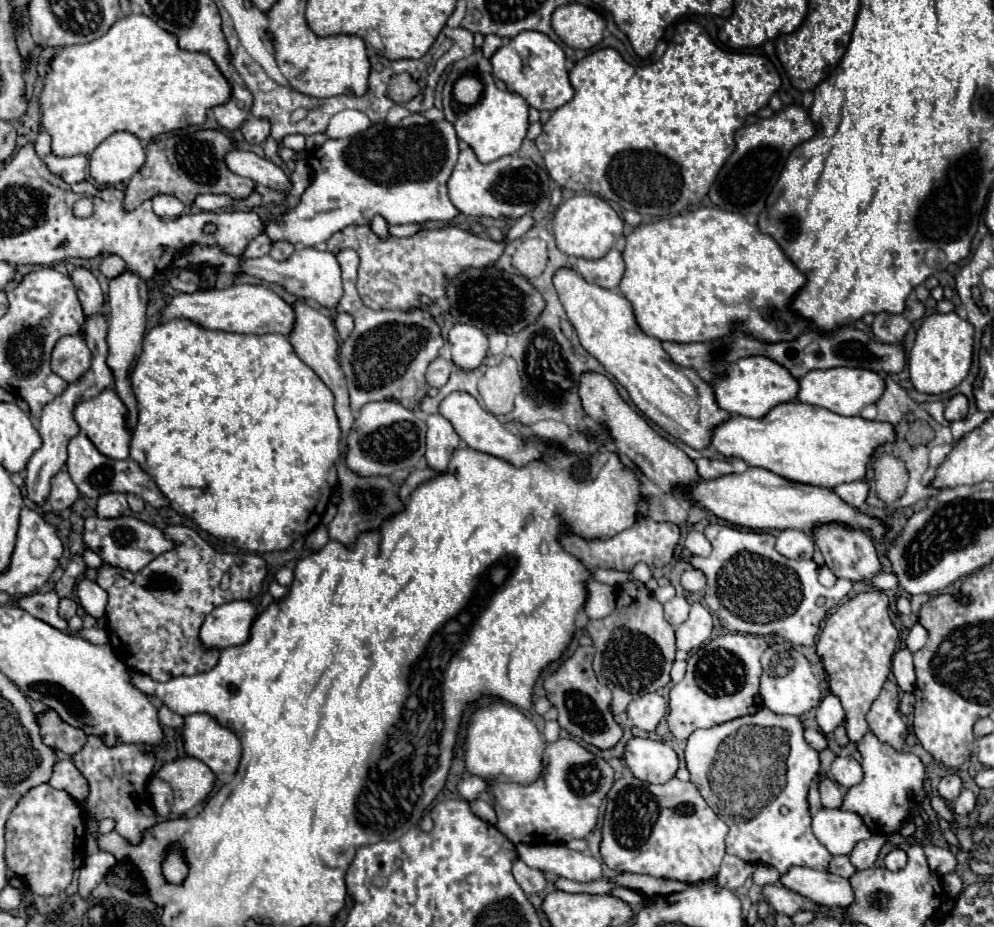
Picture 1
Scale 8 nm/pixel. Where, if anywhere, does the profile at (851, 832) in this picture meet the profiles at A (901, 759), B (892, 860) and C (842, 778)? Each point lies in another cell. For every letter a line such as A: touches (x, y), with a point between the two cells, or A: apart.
A: touches (858, 816)
B: apart
C: apart

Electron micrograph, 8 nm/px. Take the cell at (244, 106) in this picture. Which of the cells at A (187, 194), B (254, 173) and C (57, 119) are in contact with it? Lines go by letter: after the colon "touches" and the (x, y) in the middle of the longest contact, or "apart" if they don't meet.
A: touches (221, 128)
B: apart
C: touches (229, 96)

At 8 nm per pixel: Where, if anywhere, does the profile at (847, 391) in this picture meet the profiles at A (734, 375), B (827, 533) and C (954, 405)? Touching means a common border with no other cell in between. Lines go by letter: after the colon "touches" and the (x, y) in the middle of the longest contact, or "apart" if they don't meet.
A: touches (798, 389)
B: apart
C: apart

